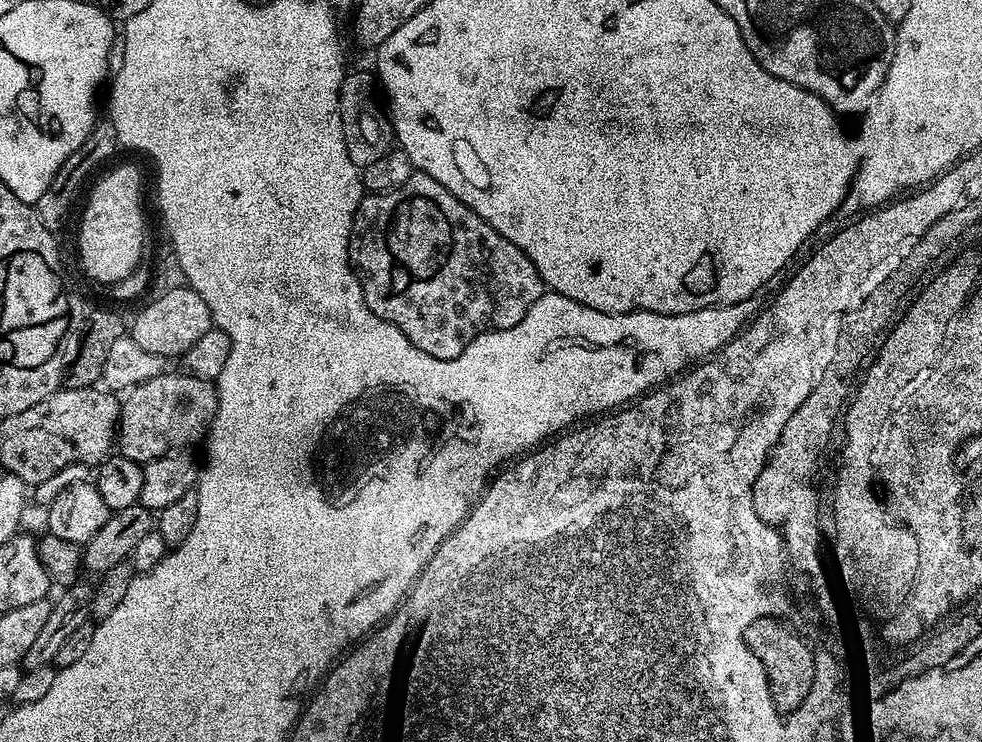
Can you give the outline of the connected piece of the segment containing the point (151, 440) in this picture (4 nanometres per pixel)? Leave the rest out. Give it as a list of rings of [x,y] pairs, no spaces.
[[[165,370],[158,378],[142,382],[123,397],[118,425],[119,455],[145,465],[149,460],[179,453],[187,444],[205,439],[218,410],[216,386],[211,380],[193,376],[187,370]]]

